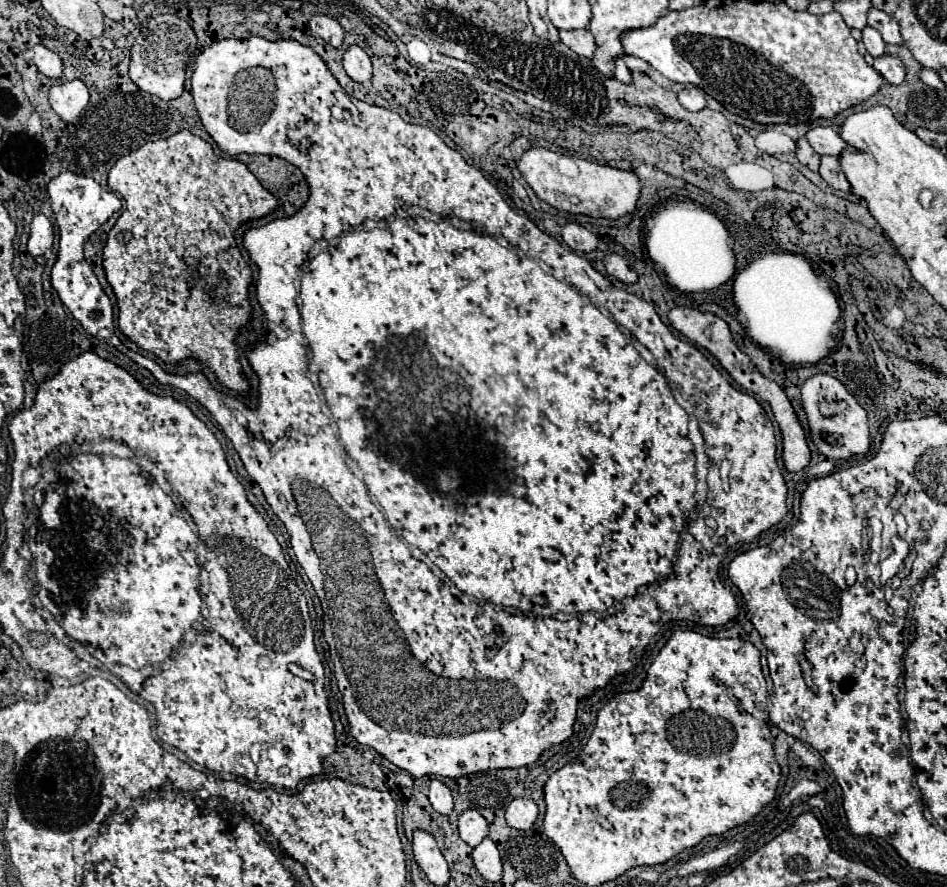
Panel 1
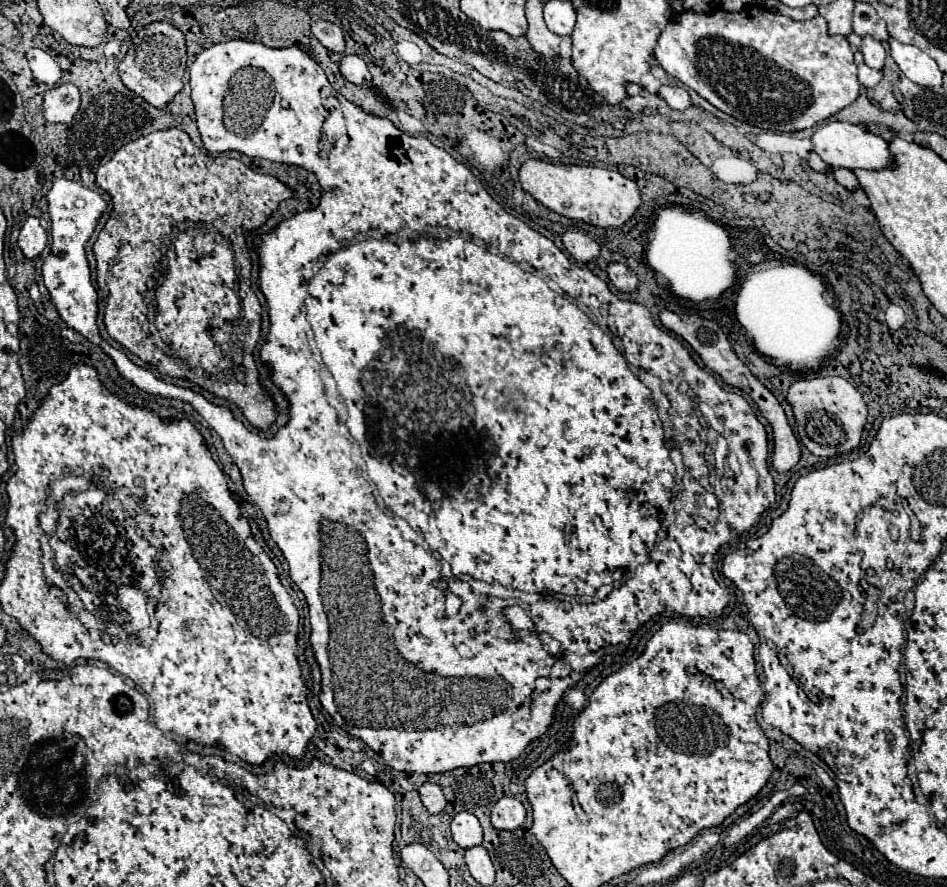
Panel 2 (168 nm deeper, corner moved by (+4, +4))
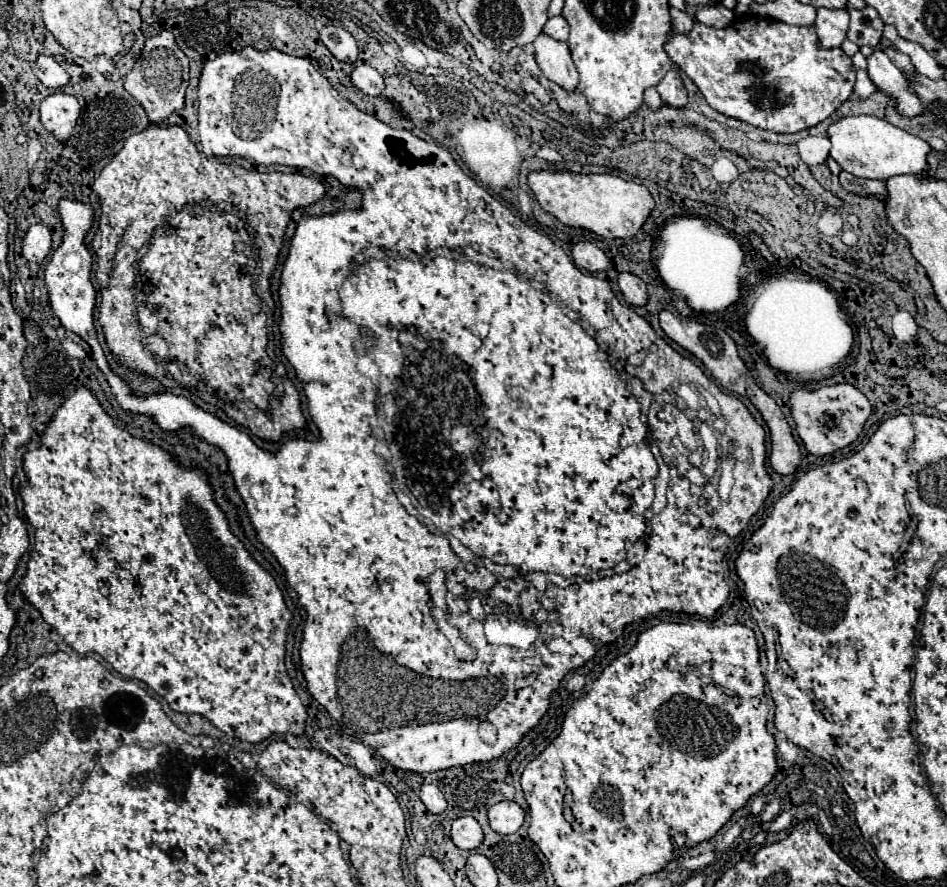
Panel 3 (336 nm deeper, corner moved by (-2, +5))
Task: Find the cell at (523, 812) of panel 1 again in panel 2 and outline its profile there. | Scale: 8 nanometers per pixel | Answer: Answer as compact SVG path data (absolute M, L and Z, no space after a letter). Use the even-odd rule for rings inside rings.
M503 797L491 807L491 823L495 829L515 831L525 821L525 807L517 797Z

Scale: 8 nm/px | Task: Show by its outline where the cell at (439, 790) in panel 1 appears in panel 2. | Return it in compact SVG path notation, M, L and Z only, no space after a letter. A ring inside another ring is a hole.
M423 783L419 787L419 795L421 795L421 801L423 801L423 805L427 807L429 813L433 813L433 815L443 813L443 809L447 805L447 799L443 797L441 789L435 783Z

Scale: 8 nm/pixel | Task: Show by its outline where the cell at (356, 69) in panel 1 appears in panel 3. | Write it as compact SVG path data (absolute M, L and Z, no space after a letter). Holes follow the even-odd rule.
M357 62L355 64L355 68L351 72L351 80L353 80L353 84L361 92L365 92L369 96L381 96L383 88L385 88L383 76L375 68L371 68L371 66L363 64L363 62Z

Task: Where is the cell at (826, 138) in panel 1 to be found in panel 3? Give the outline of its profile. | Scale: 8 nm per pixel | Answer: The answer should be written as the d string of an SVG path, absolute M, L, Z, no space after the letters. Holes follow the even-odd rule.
M849 116L833 122L827 130L831 140L831 158L853 176L887 180L899 174L921 174L927 170L927 154L931 146L905 130L875 118L875 116Z

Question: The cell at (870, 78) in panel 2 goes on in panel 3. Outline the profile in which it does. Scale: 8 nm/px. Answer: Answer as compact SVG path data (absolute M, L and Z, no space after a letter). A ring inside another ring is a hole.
M857 70L857 84L855 84L855 90L853 90L853 92L855 92L861 100L865 100L865 98L869 98L875 90L877 90L877 86L871 82L869 74L867 74L865 70Z

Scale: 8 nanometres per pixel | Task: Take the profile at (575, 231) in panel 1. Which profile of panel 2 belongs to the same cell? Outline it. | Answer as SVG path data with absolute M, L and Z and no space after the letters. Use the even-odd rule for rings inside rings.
M567 231L563 237L563 245L569 251L569 255L577 261L577 263L589 263L593 259L599 257L599 245L597 241L593 241L591 237L577 233L577 231Z

